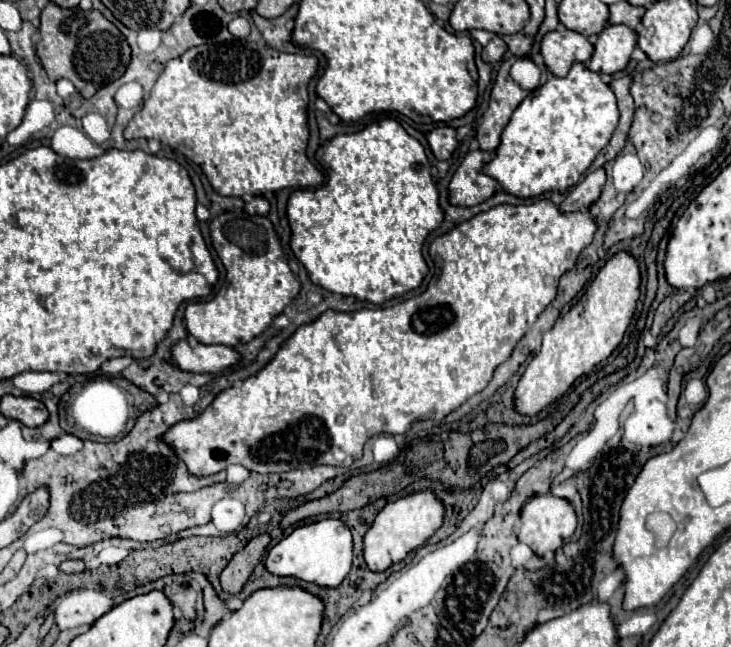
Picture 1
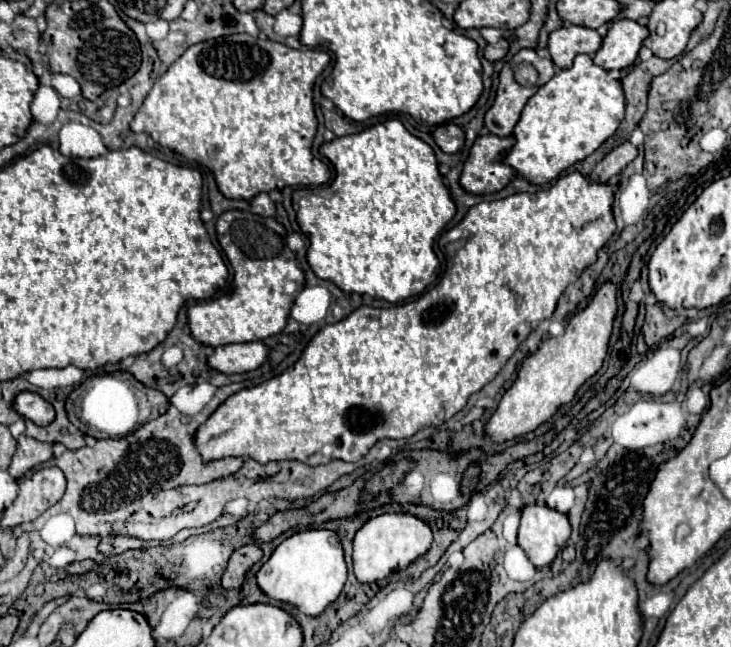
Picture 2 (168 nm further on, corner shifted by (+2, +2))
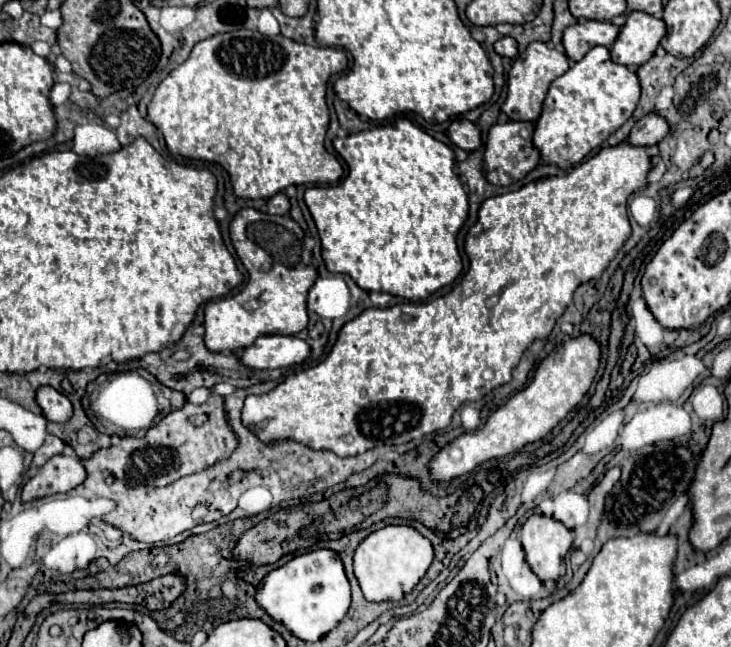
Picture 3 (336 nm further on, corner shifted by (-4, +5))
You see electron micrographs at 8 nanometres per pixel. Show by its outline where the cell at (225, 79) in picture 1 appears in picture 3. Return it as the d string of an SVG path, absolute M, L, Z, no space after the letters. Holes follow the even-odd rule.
M238 29L238 31L214 35L214 37L208 37L200 43L196 43L190 57L182 65L178 65L172 73L168 73L168 77L158 85L154 97L148 105L148 121L152 121L162 131L164 141L166 141L172 155L182 155L182 157L190 157L190 159L204 159L204 161L220 163L232 177L234 193L238 197L244 197L244 199L270 199L272 195L284 191L290 185L336 183L342 177L344 169L338 163L338 159L334 155L330 155L324 147L324 137L326 137L328 123L330 123L330 113L328 113L328 105L326 105L326 83L332 75L342 73L346 67L348 67L348 57L346 57L344 49L312 47L312 45L296 43L296 41L284 37L284 35L266 37L258 31L248 31L248 29Z

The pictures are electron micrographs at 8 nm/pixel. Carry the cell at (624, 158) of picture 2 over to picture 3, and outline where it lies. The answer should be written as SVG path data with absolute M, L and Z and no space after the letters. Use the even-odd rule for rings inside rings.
M648 113L644 115L630 131L630 137L628 137L628 143L636 145L636 147L642 147L642 145L658 145L664 135L670 131L670 125L668 121L658 115L658 113Z

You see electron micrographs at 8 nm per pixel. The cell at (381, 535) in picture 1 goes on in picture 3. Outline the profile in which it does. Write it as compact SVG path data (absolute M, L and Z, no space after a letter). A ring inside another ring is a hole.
M390 525L368 535L354 553L354 575L364 597L372 603L400 601L410 593L428 571L434 559L432 545L416 529L404 525Z

